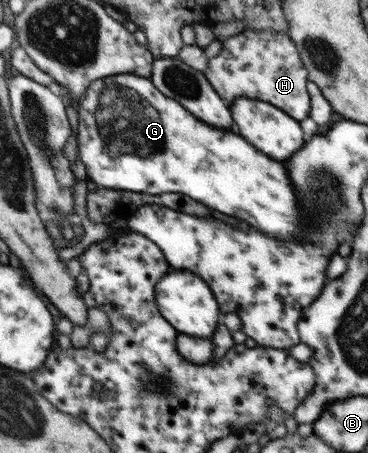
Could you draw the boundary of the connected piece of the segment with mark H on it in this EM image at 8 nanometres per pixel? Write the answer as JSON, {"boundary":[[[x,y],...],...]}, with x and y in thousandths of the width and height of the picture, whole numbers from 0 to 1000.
{"boundary":[[[663,64],[652,75],[601,91],[595,117],[563,137],[552,168],[620,232],[644,216],[696,216],[769,243],[813,272],[845,245],[834,201],[834,155],[791,82],[739,64]]]}

